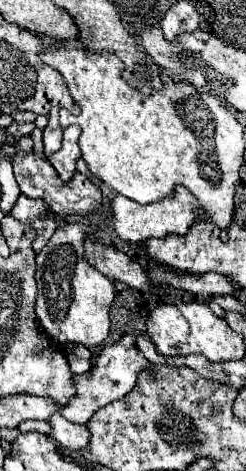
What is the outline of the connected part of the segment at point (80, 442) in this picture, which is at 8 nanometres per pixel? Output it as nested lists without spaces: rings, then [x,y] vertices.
[[[58,413],[51,416],[48,423],[53,427],[53,439],[65,449],[81,451],[89,443],[89,429],[87,425],[75,425],[71,421],[65,421]]]

